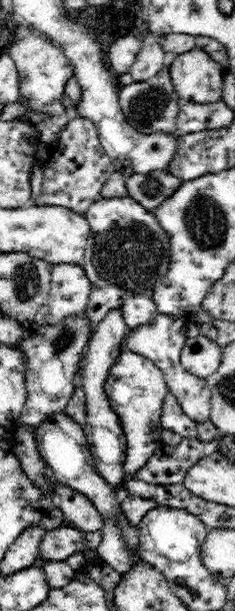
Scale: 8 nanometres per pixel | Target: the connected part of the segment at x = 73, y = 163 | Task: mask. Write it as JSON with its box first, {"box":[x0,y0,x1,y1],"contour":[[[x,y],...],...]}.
{"box":[40,118,116,214],"contour":[[[83,118],[71,120],[66,128],[58,133],[58,138],[53,140],[51,145],[44,152],[40,164],[43,179],[40,181],[40,191],[47,205],[63,205],[67,209],[74,210],[75,213],[84,214],[90,205],[100,198],[100,191],[103,184],[116,171],[111,158],[106,154],[104,147],[98,138],[97,128],[93,121]]]}

